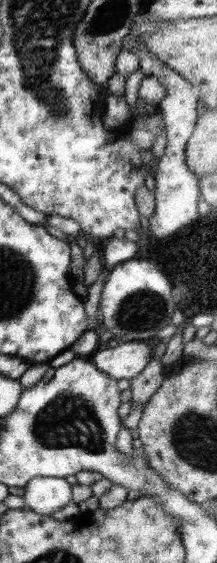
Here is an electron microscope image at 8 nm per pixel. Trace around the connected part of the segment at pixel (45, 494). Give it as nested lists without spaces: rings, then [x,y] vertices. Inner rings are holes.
[[[36,477],[24,488],[24,507],[49,516],[72,501],[72,485],[62,477]]]

